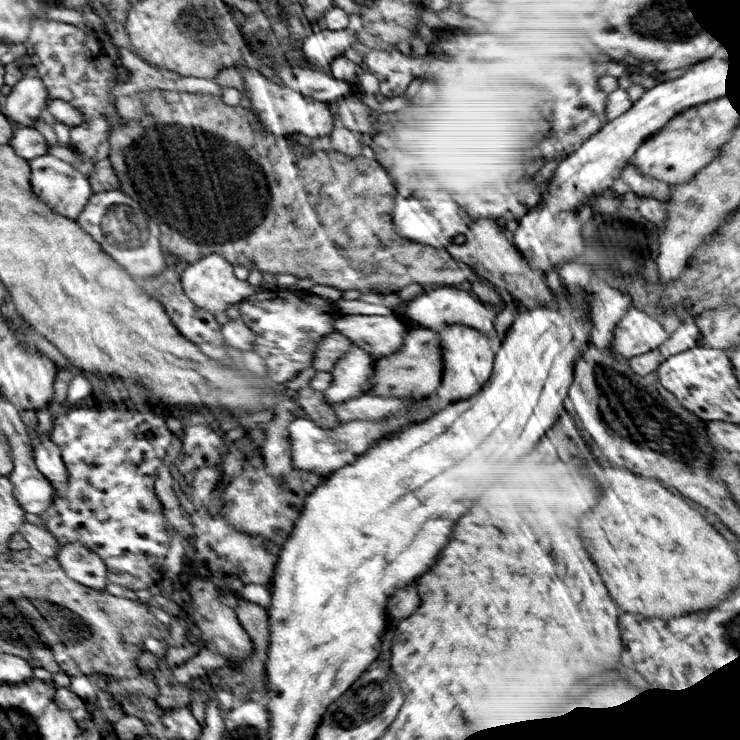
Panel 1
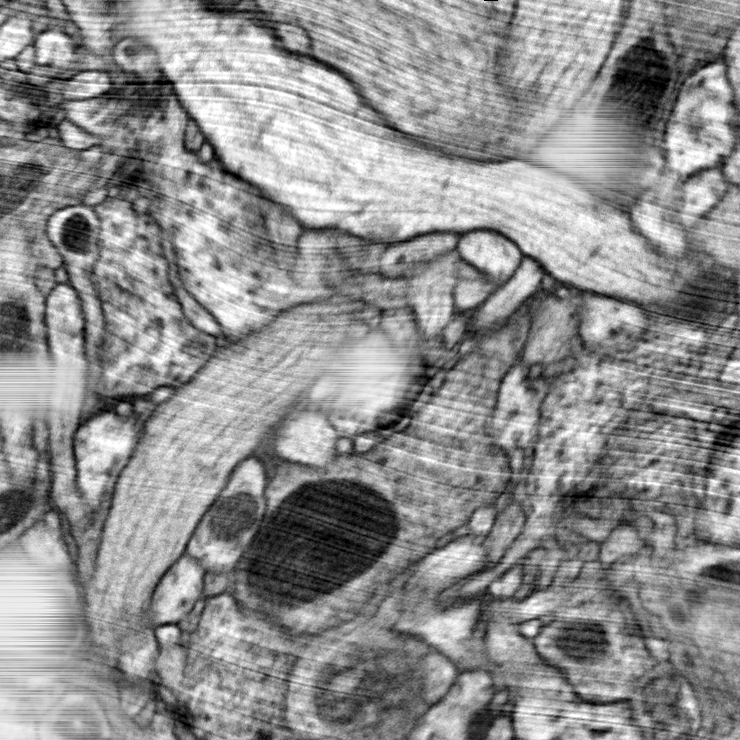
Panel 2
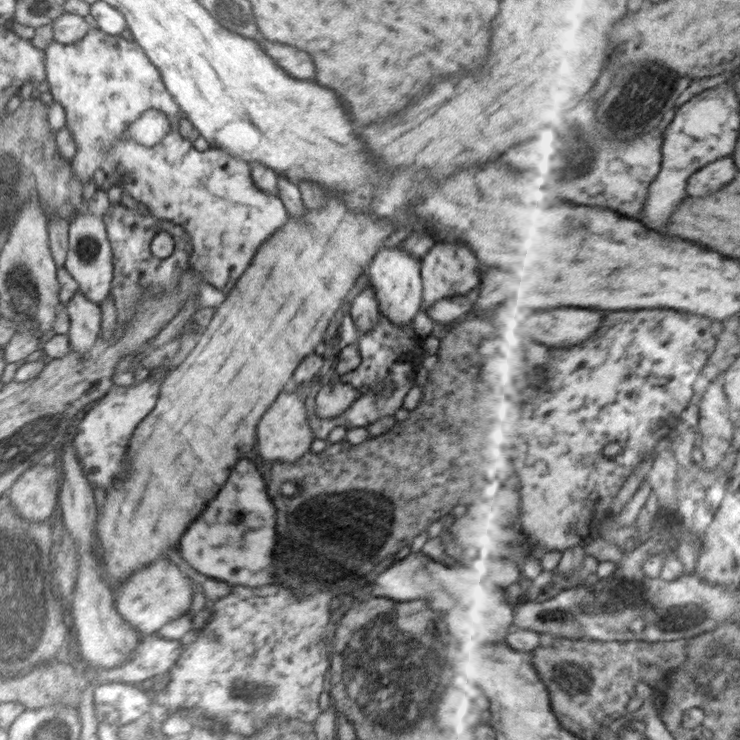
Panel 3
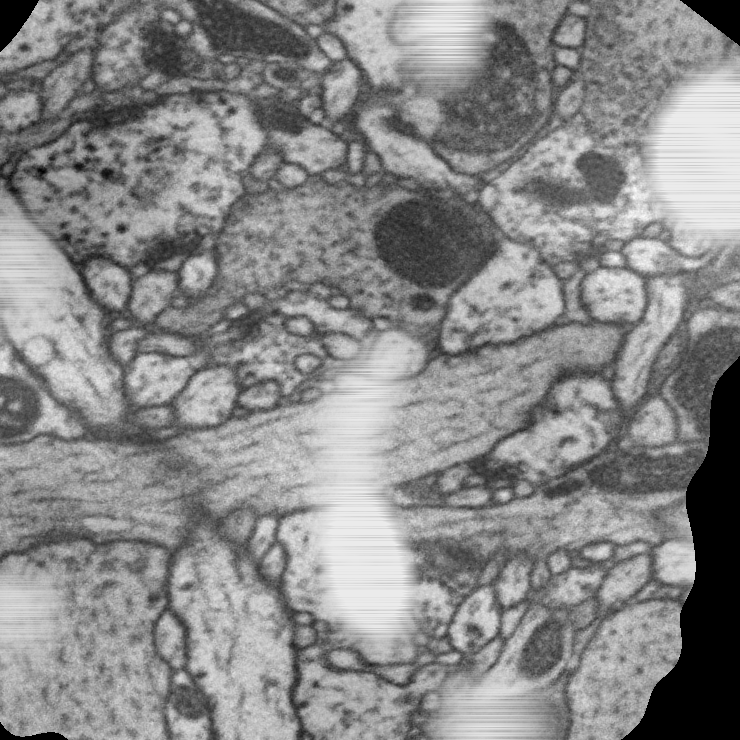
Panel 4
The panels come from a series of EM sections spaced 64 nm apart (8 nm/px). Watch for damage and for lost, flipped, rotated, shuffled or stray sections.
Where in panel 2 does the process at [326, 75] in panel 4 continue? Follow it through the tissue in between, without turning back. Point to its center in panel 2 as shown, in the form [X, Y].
[505, 646]

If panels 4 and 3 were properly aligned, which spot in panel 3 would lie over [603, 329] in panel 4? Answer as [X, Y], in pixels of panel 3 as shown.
[133, 554]

